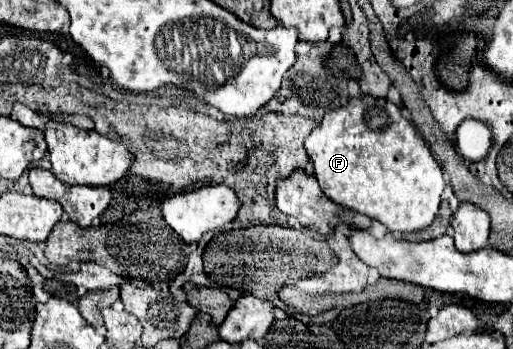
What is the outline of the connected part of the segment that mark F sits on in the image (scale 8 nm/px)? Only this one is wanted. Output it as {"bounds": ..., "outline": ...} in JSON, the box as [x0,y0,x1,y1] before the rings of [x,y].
{"bounds":[305,95,445,233],"outline":[[[371,95],[351,99],[347,107],[333,109],[323,117],[321,125],[305,139],[305,149],[315,165],[317,181],[331,201],[377,219],[389,231],[411,233],[433,223],[441,203],[441,191],[445,187],[443,171],[415,125],[403,117],[401,109],[393,101]]]}

